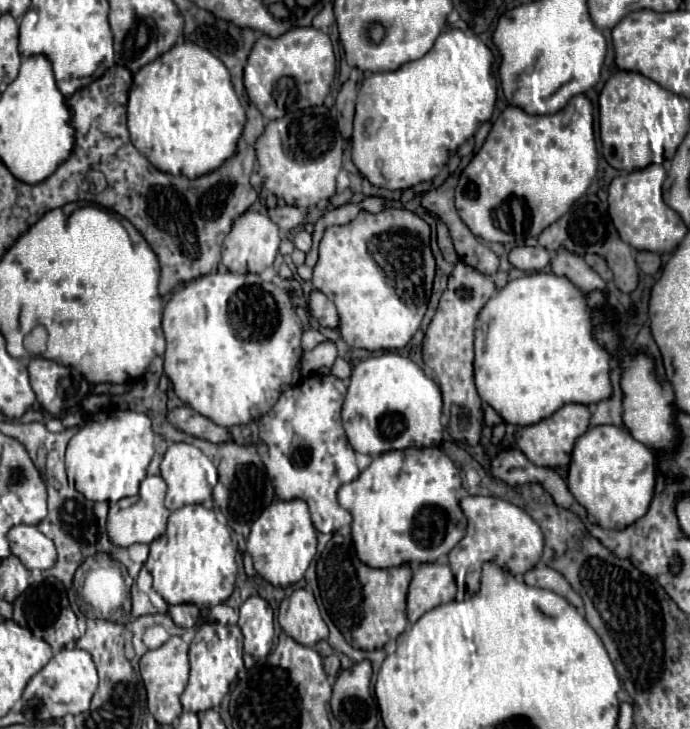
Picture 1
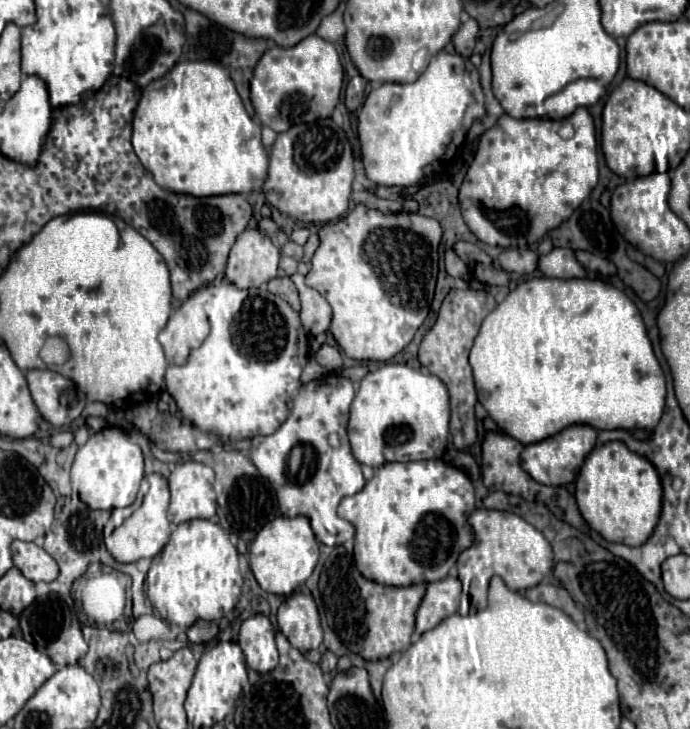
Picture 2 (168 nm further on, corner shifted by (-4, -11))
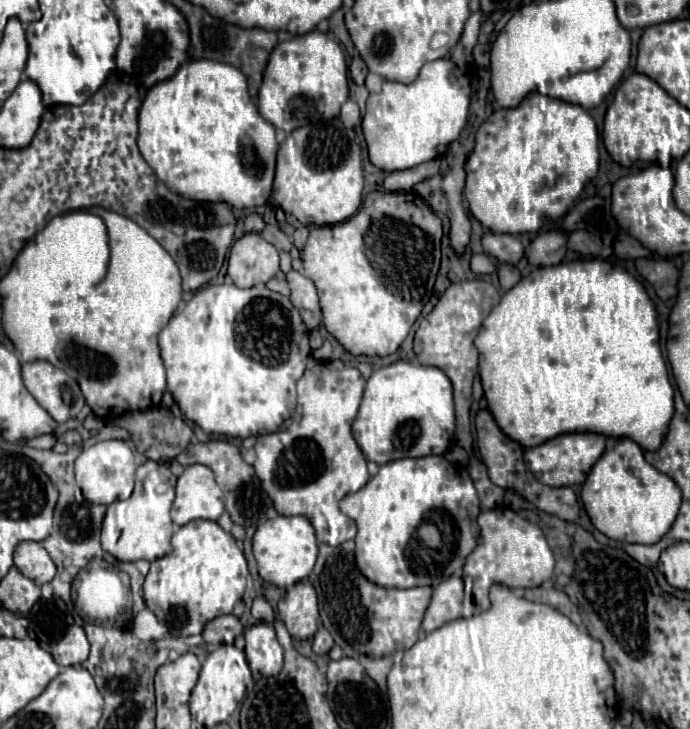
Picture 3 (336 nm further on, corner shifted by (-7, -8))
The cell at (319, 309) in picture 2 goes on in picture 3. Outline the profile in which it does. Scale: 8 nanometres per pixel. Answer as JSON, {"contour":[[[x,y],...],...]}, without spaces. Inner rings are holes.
{"contour":[[[290,270],[286,274],[286,280],[288,280],[290,290],[292,290],[290,300],[300,310],[306,328],[308,330],[318,328],[322,324],[322,308],[320,308],[320,302],[318,302],[316,286],[312,284],[312,280],[308,280],[306,276],[302,276],[296,270]]]}

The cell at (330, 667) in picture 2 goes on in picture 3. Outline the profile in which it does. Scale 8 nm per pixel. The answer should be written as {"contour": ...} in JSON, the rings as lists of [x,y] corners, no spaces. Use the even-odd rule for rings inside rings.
{"contour":[[[320,626],[320,630],[318,630],[316,636],[312,638],[312,648],[314,648],[314,652],[316,652],[318,656],[326,656],[332,646],[334,646],[334,640],[332,640],[330,632]]]}

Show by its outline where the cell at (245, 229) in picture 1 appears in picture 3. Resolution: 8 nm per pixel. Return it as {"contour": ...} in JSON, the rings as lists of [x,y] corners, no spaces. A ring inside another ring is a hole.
{"contour":[[[248,232],[230,248],[228,276],[238,288],[266,284],[278,272],[278,250],[262,234]]]}

